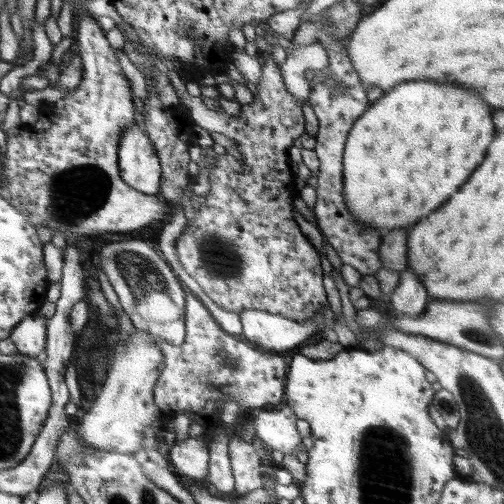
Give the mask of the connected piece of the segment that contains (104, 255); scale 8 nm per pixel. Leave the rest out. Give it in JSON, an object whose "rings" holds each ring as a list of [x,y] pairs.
{"rings":[[[124,240],[124,242],[106,244],[100,252],[100,262],[102,262],[102,270],[108,276],[110,284],[118,295],[123,311],[132,320],[134,328],[149,332],[149,335],[153,336],[156,341],[165,340],[170,344],[180,346],[186,338],[184,292],[182,292],[180,282],[172,274],[170,266],[164,262],[164,258],[158,256],[158,252],[152,246],[148,246],[148,242],[144,242],[144,240]]]}

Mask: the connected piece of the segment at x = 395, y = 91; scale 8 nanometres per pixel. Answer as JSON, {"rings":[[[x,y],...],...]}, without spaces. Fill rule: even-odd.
{"rings":[[[404,82],[404,84],[400,84],[400,88],[392,88],[392,92],[390,90],[385,92],[363,113],[362,118],[357,118],[360,120],[360,124],[352,125],[343,150],[343,195],[346,197],[347,208],[350,209],[355,220],[359,220],[365,226],[373,226],[382,235],[394,230],[394,228],[406,228],[410,224],[416,224],[418,220],[422,220],[424,216],[428,216],[436,208],[440,208],[454,192],[458,192],[458,188],[466,182],[466,178],[484,160],[484,154],[486,154],[490,142],[494,140],[492,110],[488,108],[488,104],[480,96],[476,96],[474,92],[468,92],[464,88],[458,88],[458,86],[434,84],[434,82]]]}

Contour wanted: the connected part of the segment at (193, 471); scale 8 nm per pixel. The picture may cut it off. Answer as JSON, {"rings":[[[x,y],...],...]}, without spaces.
{"rings":[[[197,439],[175,441],[169,450],[171,467],[180,475],[206,480],[209,469],[209,447]]]}

